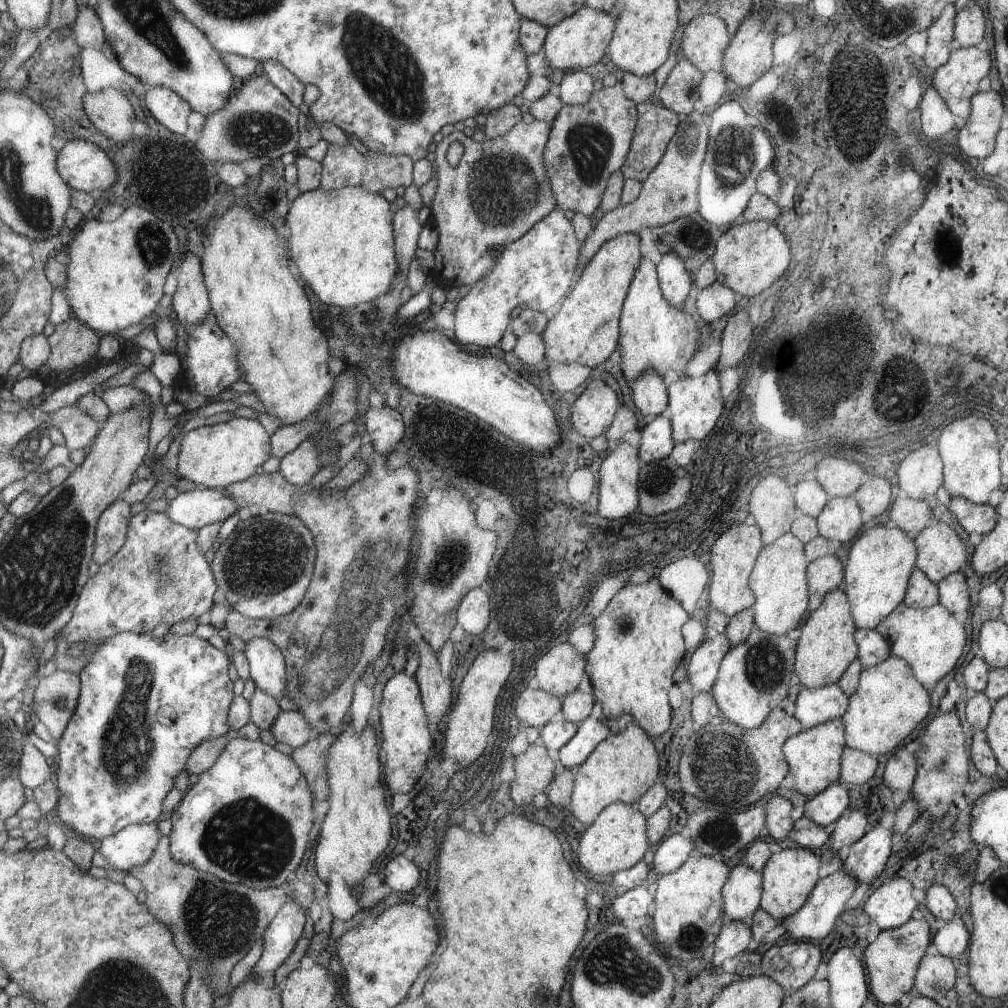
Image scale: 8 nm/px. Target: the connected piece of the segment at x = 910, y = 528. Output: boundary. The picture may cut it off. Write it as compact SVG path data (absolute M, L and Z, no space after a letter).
M899 496L889 510L889 520L895 524L895 528L903 530L909 536L919 534L921 530L925 530L925 522L929 520L927 500L919 502Z

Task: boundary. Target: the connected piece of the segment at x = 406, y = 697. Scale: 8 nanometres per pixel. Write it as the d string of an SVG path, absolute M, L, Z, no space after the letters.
M401 672L387 682L381 704L381 736L383 750L387 752L385 782L389 784L391 794L407 794L421 780L429 762L429 752L433 750L429 714L425 710L421 682L417 678Z

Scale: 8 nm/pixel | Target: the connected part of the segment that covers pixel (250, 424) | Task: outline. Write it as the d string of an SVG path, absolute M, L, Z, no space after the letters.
M231 418L229 422L203 426L187 432L179 442L177 472L183 480L191 480L197 488L227 490L233 484L247 482L255 476L257 468L273 456L273 436L257 420Z

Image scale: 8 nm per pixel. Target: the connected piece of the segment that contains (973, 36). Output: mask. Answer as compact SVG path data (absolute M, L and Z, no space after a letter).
M977 4L955 14L953 38L955 38L953 44L965 50L975 48L977 42L983 38L983 12L979 10Z

